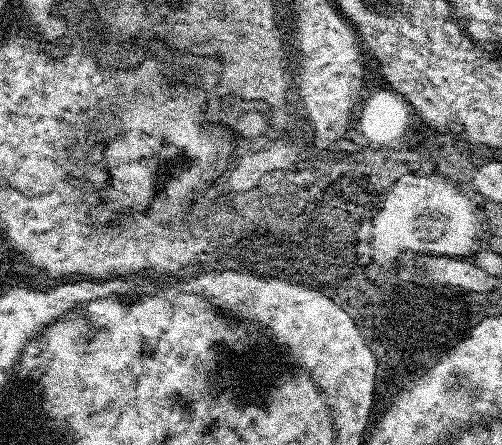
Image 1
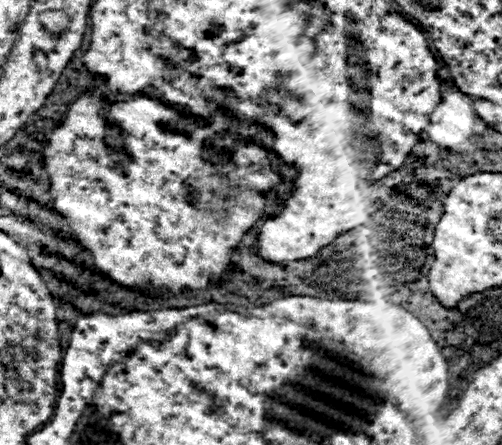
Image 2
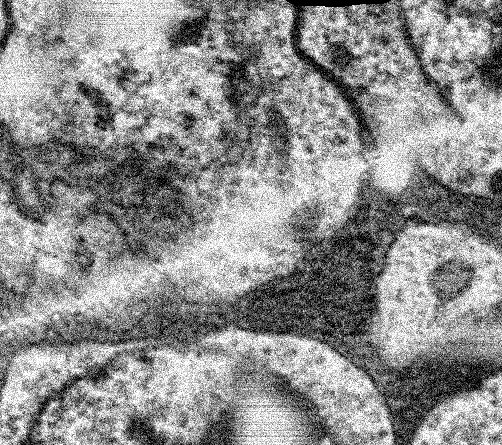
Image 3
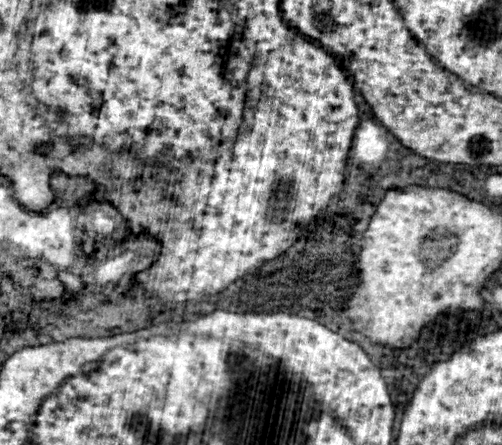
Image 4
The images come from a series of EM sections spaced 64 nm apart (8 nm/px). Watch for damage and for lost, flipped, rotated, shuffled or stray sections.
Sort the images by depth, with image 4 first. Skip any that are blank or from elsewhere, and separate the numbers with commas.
4, 3, 2, 1

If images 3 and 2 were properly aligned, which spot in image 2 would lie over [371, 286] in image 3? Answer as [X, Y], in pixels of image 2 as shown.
[427, 233]

